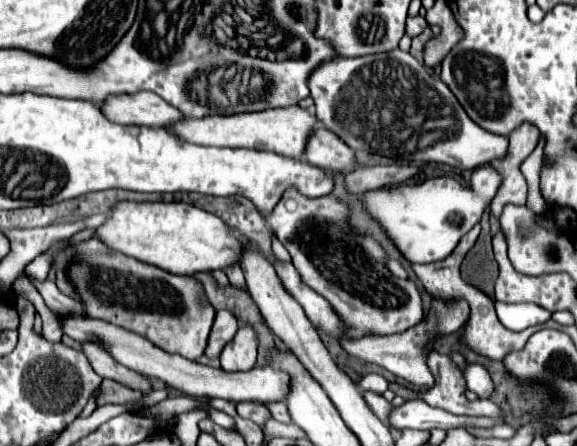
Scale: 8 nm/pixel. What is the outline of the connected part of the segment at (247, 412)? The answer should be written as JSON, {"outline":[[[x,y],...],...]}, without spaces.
{"outline":[[[238,403],[236,409],[244,419],[252,419],[258,425],[264,425],[264,421],[268,421],[268,409],[262,403]]]}

